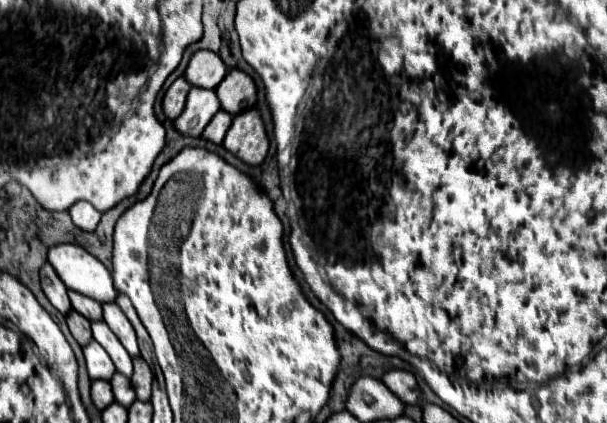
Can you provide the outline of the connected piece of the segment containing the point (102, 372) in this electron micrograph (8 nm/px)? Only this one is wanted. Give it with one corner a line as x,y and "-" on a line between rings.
90,341
84,347
84,357
86,357
90,379
106,379
108,381
116,373
116,367
114,367
112,359
102,349
102,345
98,345
96,341

